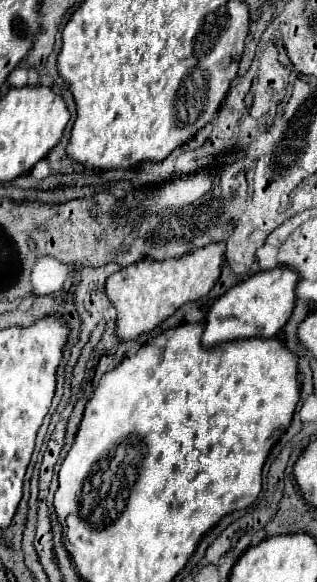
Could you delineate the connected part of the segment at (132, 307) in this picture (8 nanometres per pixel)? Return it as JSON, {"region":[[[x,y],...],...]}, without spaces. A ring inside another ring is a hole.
{"region":[[[216,242],[204,248],[198,248],[194,252],[188,252],[186,256],[180,256],[180,258],[140,260],[112,274],[106,280],[106,294],[114,302],[118,312],[118,318],[116,318],[118,338],[130,340],[144,332],[150,332],[162,320],[172,316],[182,304],[194,302],[206,296],[220,278],[224,250],[226,250],[226,244]]]}

